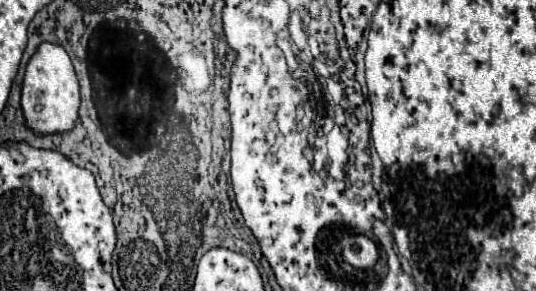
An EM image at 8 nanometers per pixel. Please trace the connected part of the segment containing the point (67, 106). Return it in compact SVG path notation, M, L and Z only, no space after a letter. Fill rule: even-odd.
M40 44L36 54L30 58L22 84L22 112L26 124L38 132L38 136L48 134L64 134L72 130L78 122L80 108L80 86L74 74L70 56L62 46L56 44Z

